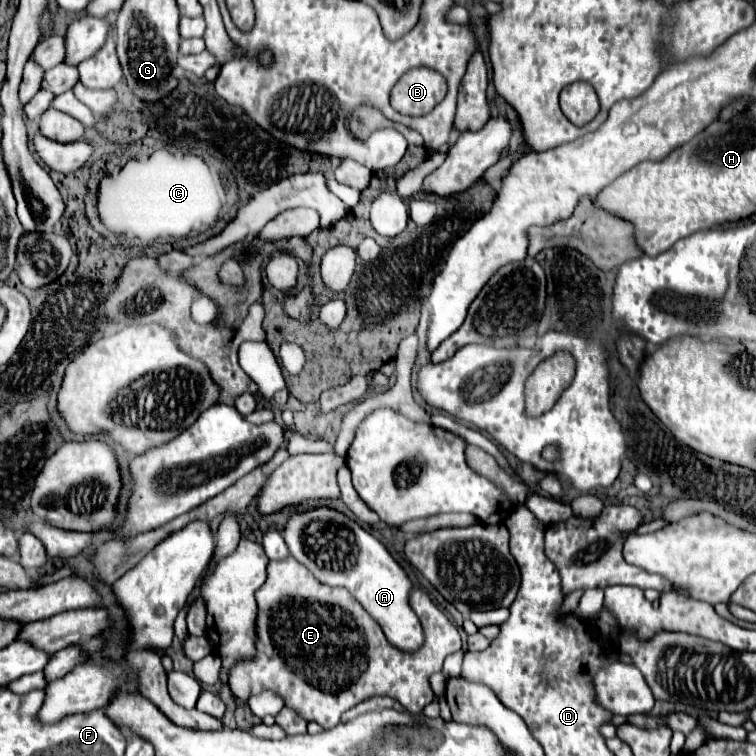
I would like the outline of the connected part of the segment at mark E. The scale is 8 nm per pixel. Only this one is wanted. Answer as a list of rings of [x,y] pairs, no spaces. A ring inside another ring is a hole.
[[[292,556],[288,560],[272,560],[268,564],[268,578],[256,592],[256,602],[260,610],[256,622],[258,654],[252,662],[238,662],[232,668],[228,682],[232,694],[246,702],[250,696],[270,690],[284,700],[286,708],[294,710],[306,720],[318,722],[326,730],[336,726],[346,710],[372,696],[390,696],[398,700],[410,714],[422,714],[424,706],[434,700],[434,692],[428,682],[430,674],[440,672],[444,658],[462,648],[460,634],[452,622],[431,598],[414,588],[410,594],[410,604],[422,622],[426,642],[416,654],[396,650],[390,646],[376,620],[372,620],[372,616],[360,608],[346,588],[330,588],[320,584],[312,572],[308,572],[308,568],[304,568],[300,562],[292,560]]]

